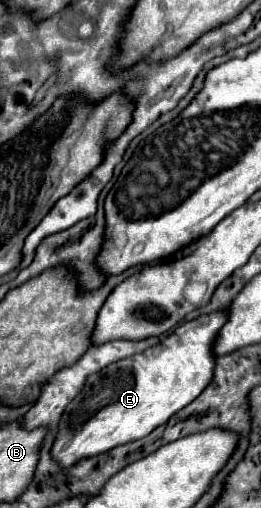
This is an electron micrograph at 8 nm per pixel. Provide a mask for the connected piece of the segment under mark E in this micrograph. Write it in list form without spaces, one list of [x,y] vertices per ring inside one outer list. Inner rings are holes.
[[[226,308],[212,312],[212,314],[204,314],[192,322],[184,322],[170,336],[166,336],[160,344],[144,350],[142,354],[112,362],[106,368],[102,368],[100,372],[90,374],[86,378],[84,388],[66,406],[66,410],[58,422],[58,432],[56,432],[52,450],[50,450],[54,462],[62,468],[64,466],[72,468],[76,462],[80,462],[84,458],[92,458],[92,456],[104,454],[116,446],[140,440],[140,438],[148,436],[154,428],[166,424],[178,410],[182,410],[184,406],[194,402],[200,396],[200,392],[208,386],[208,382],[212,380],[212,372],[214,372],[214,364],[216,364],[214,354],[212,354],[212,344],[214,344],[214,338],[218,334],[218,330],[222,328],[224,320],[226,320]]]

